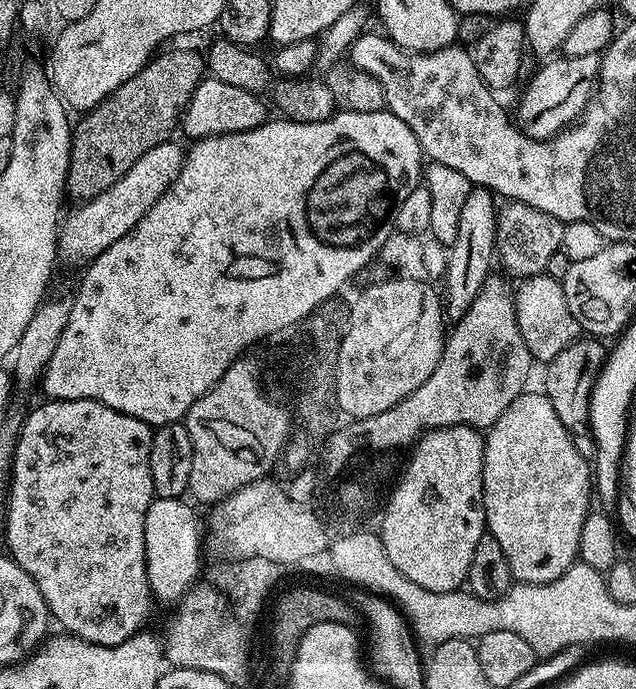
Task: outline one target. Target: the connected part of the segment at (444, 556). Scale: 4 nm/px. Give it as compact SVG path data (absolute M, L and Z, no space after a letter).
M461 424L449 428L433 428L424 433L411 449L392 491L386 497L383 511L378 535L390 562L394 562L394 566L398 566L398 570L402 570L410 582L418 582L422 590L457 591L468 579L470 558L474 558L474 546L478 546L478 538L486 535L484 436L477 429Z

